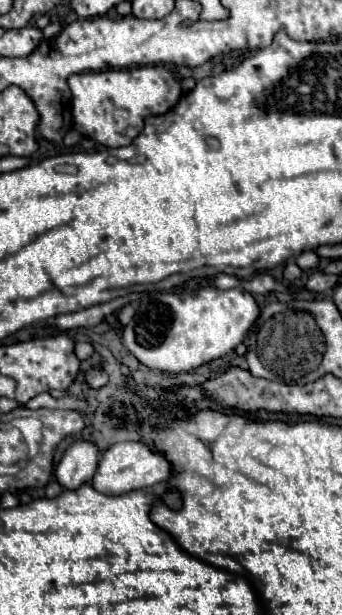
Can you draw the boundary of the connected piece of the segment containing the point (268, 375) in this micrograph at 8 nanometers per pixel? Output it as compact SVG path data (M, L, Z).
M253 350L248 351L248 353L246 354L246 360L248 369L254 377L261 377L269 380L277 379L277 375L265 369L263 364L260 362L257 354L255 354Z

